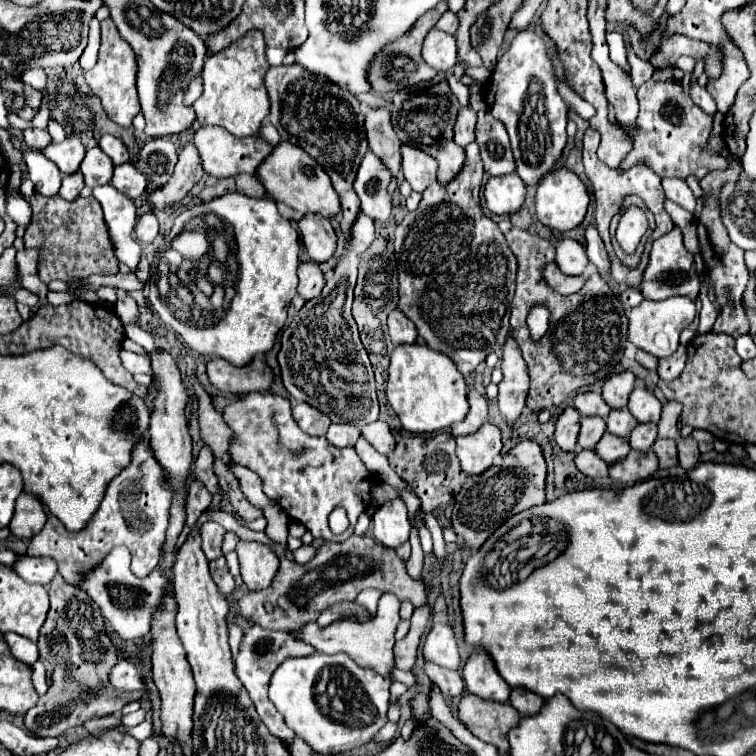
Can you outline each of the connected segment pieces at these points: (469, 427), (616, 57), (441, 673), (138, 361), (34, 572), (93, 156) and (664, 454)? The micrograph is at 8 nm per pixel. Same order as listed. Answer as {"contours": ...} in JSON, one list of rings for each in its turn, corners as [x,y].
{"contours":[[[[470,391],[468,395],[469,411],[466,419],[458,425],[452,425],[452,435],[472,435],[488,421],[488,404],[478,391]]],[[[608,33],[608,45],[610,45],[610,59],[622,67],[622,71],[626,69],[628,75],[630,75],[630,63],[628,63],[628,51],[626,51],[626,45],[624,45],[624,39],[616,33]]],[[[424,661],[424,673],[430,677],[430,681],[434,681],[440,687],[442,695],[448,695],[448,697],[462,695],[464,679],[458,675],[458,671],[444,669],[444,667],[438,667],[436,663]]],[[[122,349],[122,361],[124,361],[124,367],[130,373],[144,373],[144,375],[154,379],[154,369],[152,369],[152,365],[150,365],[150,361],[146,357],[140,357],[136,353],[130,353],[130,351]]],[[[26,555],[26,561],[20,561],[18,565],[14,565],[14,571],[22,575],[24,581],[38,583],[44,589],[48,589],[50,581],[58,573],[58,565],[50,557],[28,557]]],[[[98,147],[88,149],[86,157],[84,157],[82,165],[80,165],[80,171],[82,171],[84,181],[86,181],[88,187],[98,187],[98,185],[110,183],[112,169],[114,169],[114,163]]],[[[656,439],[654,443],[654,453],[660,461],[660,469],[676,467],[678,465],[678,453],[676,453],[676,441],[672,439]]]]}

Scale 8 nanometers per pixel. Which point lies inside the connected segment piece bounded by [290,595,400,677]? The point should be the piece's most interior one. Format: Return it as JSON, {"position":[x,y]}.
{"position":[371,645]}

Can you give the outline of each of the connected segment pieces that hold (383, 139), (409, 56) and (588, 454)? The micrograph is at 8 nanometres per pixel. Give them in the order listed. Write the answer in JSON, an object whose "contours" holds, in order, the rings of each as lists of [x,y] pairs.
{"contours":[[[[386,107],[370,109],[364,125],[370,149],[386,163],[390,173],[396,177],[402,157],[400,157],[400,139],[396,137],[390,123],[390,111]]],[[[442,1],[440,5],[436,5],[430,13],[422,15],[410,29],[410,33],[404,33],[400,39],[396,39],[394,43],[386,45],[380,53],[376,53],[368,65],[368,81],[372,85],[372,91],[378,93],[388,93],[406,85],[414,85],[420,81],[428,81],[436,75],[436,71],[422,59],[420,51],[422,51],[422,41],[428,35],[428,31],[436,25],[436,21],[440,19],[440,15],[448,9],[448,1]]],[[[580,451],[574,459],[580,473],[586,477],[606,477],[608,475],[608,463],[602,461],[596,451]]]]}

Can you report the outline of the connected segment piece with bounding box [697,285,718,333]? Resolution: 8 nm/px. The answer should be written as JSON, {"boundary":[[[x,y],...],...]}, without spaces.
{"boundary":[[[703,285],[700,288],[699,298],[702,301],[702,309],[699,314],[698,333],[708,333],[718,316],[718,309],[708,298],[708,286]]]}

